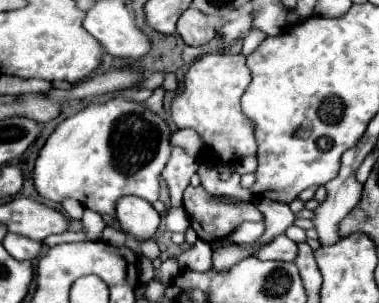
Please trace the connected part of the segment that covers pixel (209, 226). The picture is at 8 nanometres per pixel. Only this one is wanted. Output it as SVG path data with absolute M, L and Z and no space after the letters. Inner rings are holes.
M187 186L183 208L189 214L191 228L205 242L227 238L237 224L251 220L261 222L263 216L253 202L231 202L205 192L203 186Z

